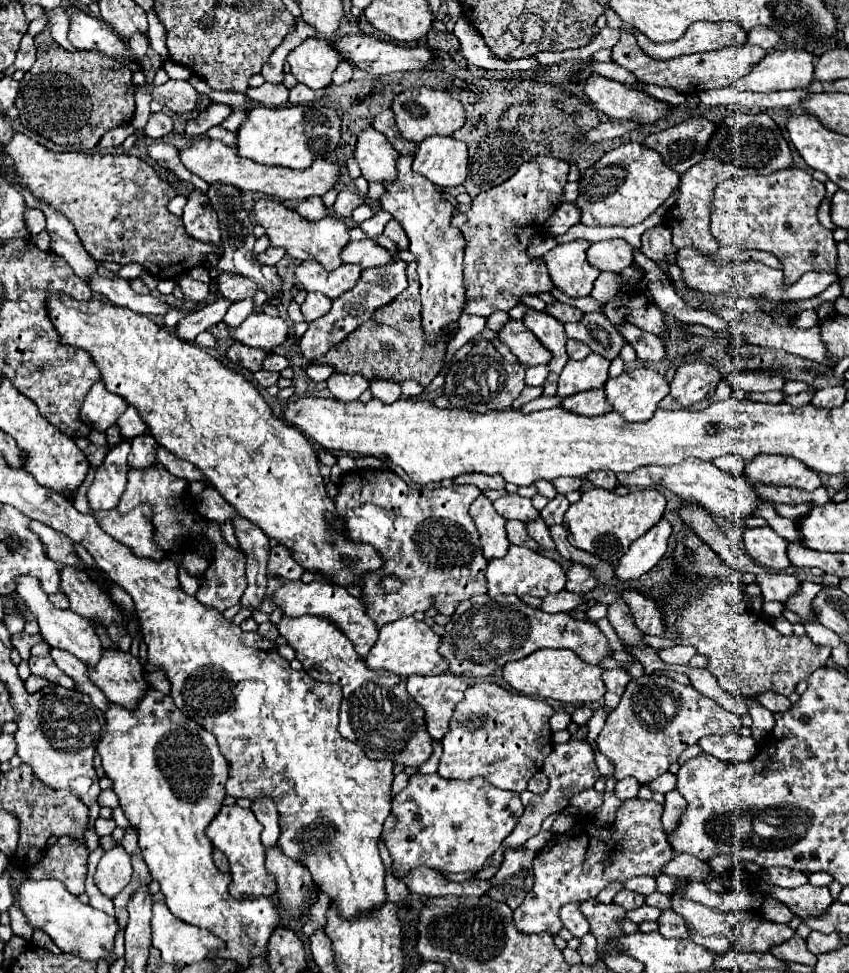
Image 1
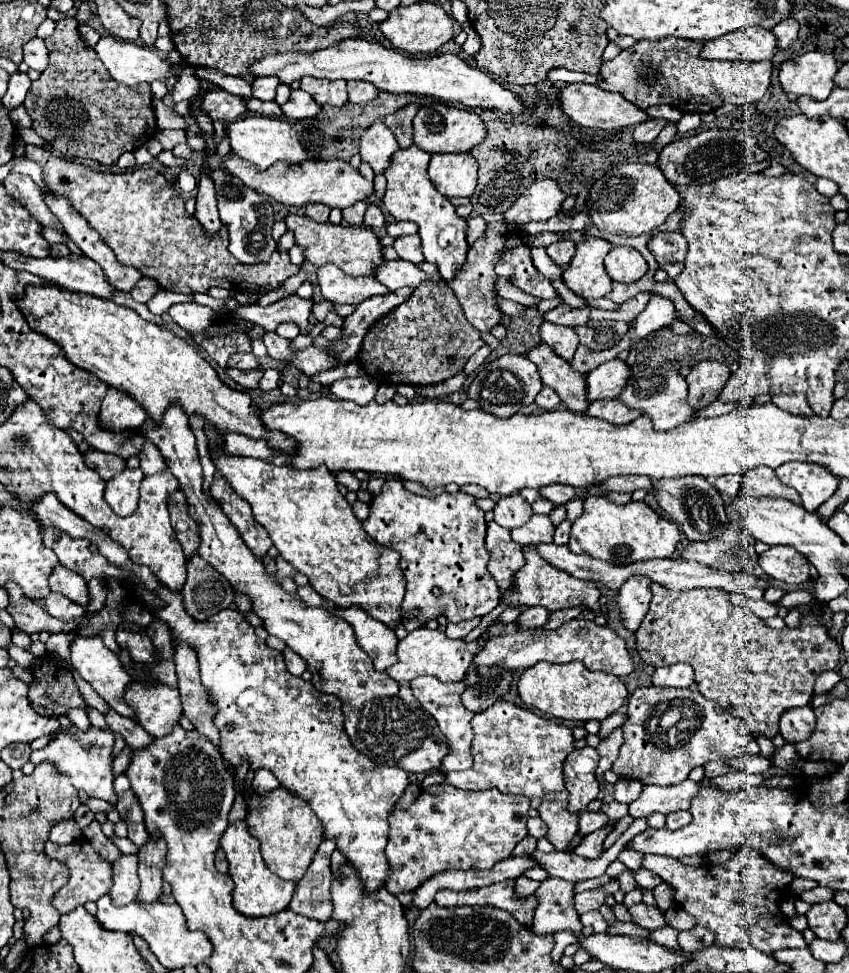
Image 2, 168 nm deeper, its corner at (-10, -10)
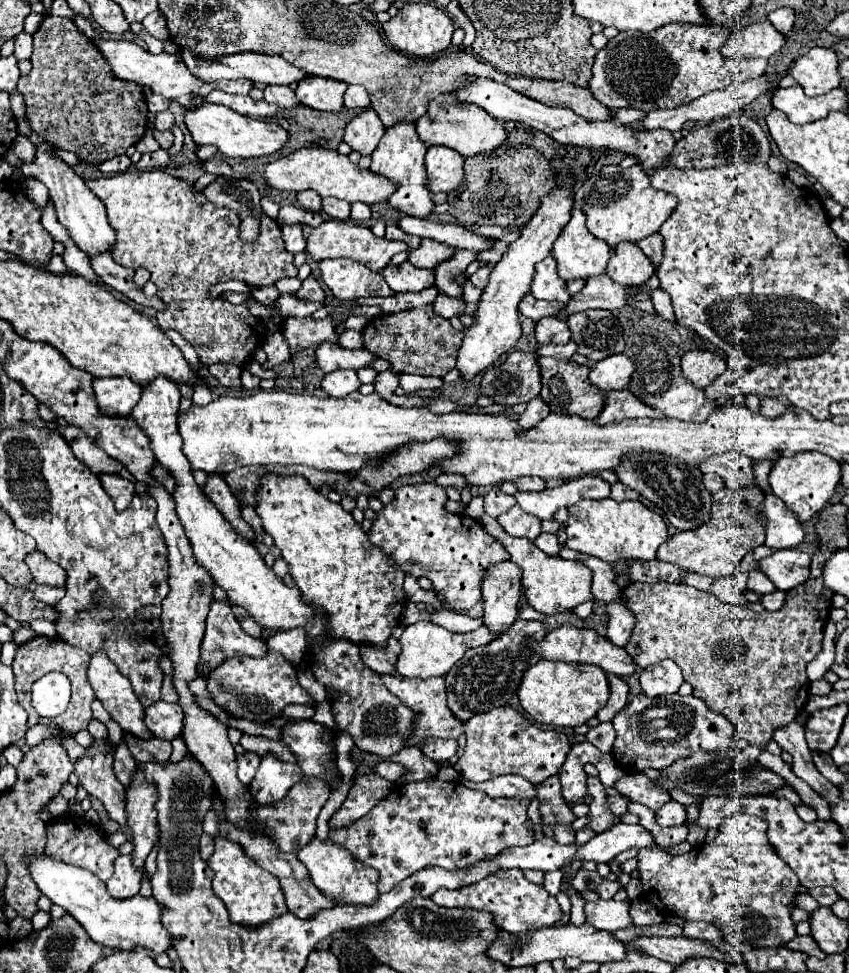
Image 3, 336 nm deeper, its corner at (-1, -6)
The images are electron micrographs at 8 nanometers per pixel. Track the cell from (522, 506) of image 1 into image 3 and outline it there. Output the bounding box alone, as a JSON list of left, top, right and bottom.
[484,488,516,518]

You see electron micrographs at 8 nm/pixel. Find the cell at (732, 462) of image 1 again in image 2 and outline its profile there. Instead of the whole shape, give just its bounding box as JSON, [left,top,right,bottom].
[715,474,743,498]

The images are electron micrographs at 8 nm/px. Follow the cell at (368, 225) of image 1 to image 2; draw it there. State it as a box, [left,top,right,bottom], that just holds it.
[385,222,417,238]

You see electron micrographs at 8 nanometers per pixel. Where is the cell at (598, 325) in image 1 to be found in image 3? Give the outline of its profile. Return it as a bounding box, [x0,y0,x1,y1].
[566,310,624,362]

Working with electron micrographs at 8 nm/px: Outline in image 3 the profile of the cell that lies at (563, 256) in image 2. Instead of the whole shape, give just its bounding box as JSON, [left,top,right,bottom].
[530,258,570,302]

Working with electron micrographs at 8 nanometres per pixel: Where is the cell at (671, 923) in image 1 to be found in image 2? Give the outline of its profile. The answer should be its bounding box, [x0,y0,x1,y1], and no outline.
[679,926,713,954]

